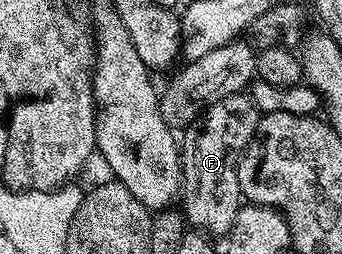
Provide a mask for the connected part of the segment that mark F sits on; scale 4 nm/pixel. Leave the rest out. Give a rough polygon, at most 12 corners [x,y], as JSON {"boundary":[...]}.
{"boundary":[[222,98],[183,133],[182,211],[224,238],[261,115]]}

